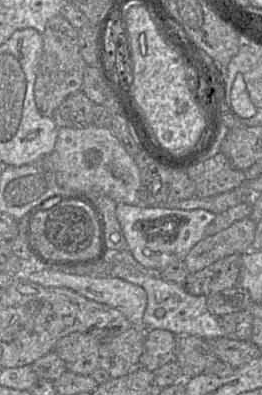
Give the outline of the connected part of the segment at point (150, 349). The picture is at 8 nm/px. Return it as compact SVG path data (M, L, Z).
M148 329L145 332L140 366L154 372L161 366L176 361L176 338L176 335L167 330Z

